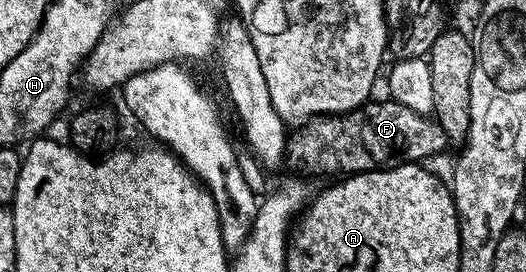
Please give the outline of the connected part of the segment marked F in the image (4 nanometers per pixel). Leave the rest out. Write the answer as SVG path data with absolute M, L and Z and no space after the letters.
M392 101L368 102L356 111L346 111L344 115L319 115L294 131L297 132L288 136L288 162L305 171L318 171L321 175L342 171L340 174L348 177L403 163L421 163L450 146L449 138L436 118L426 118Z

